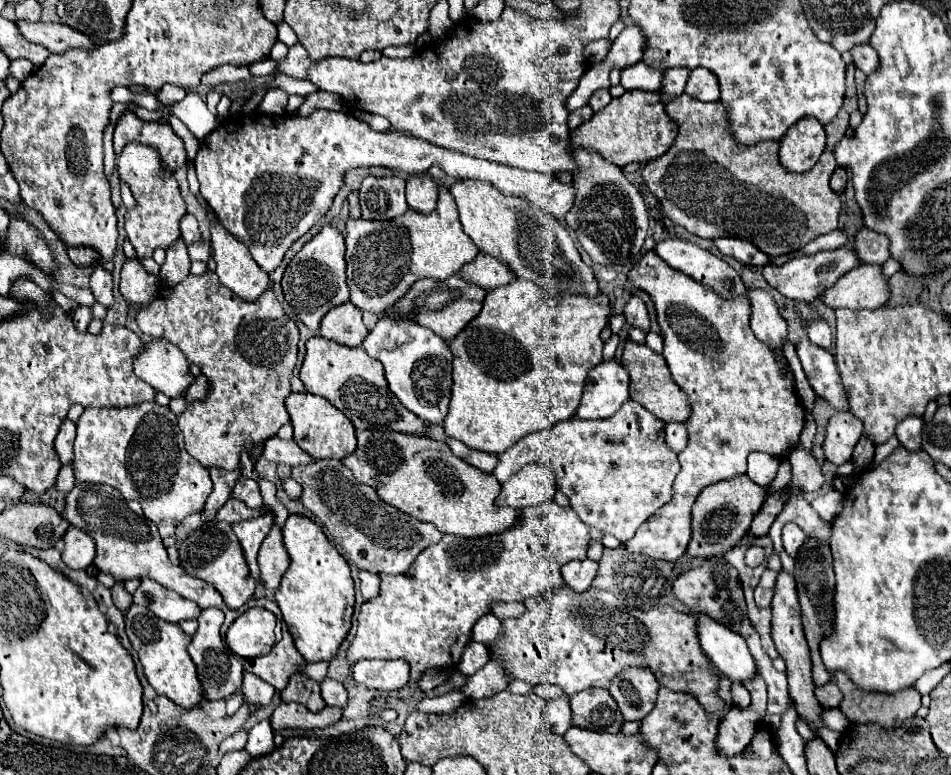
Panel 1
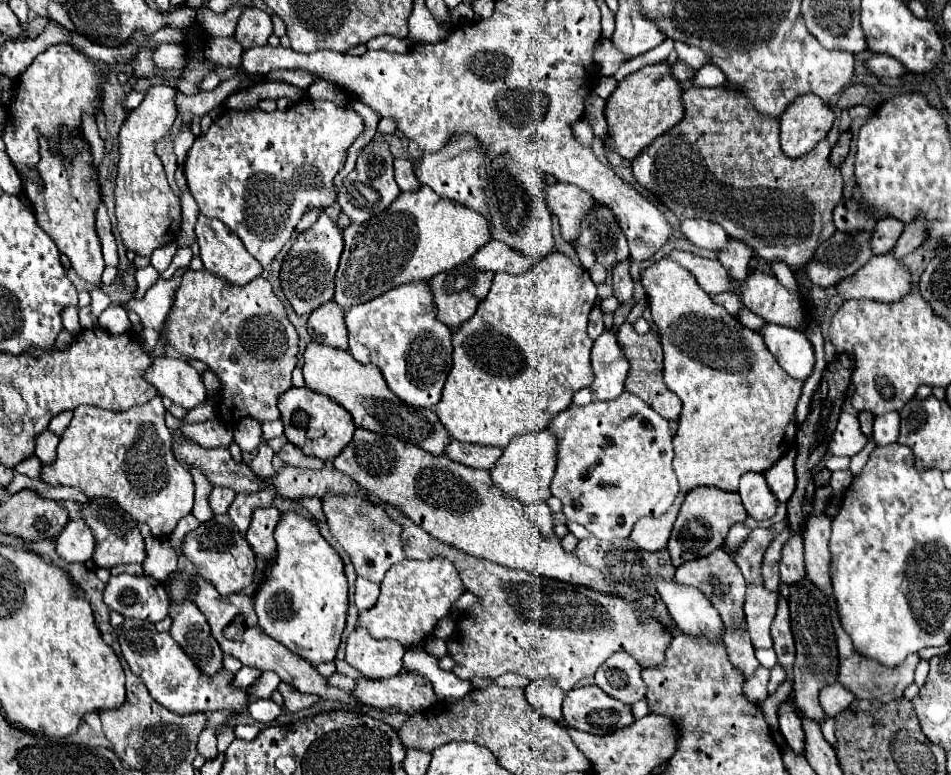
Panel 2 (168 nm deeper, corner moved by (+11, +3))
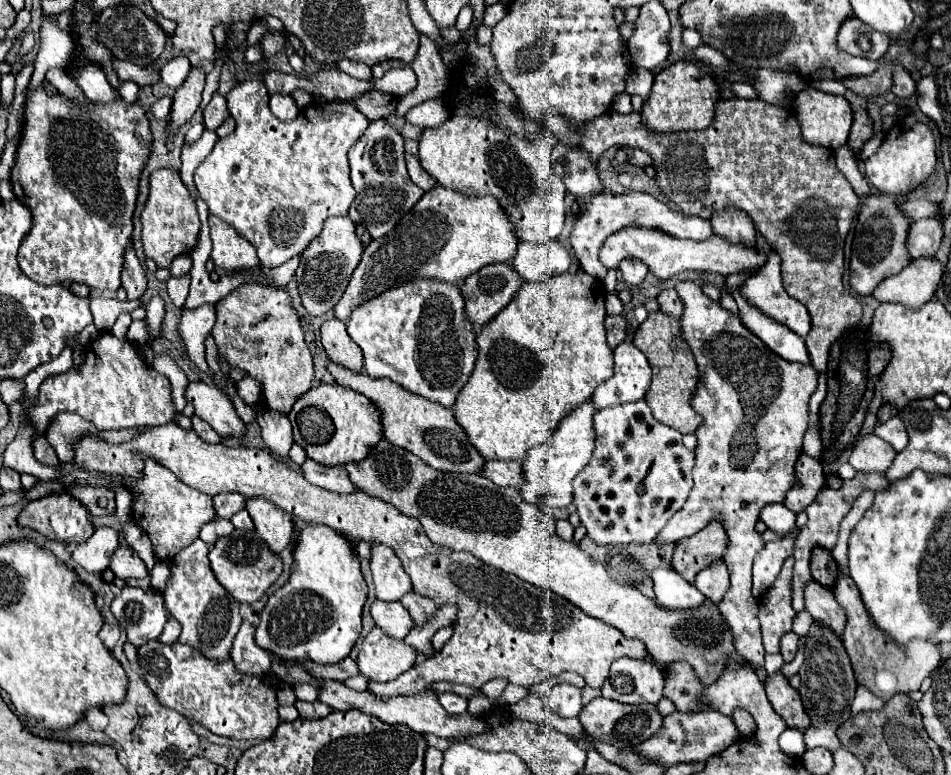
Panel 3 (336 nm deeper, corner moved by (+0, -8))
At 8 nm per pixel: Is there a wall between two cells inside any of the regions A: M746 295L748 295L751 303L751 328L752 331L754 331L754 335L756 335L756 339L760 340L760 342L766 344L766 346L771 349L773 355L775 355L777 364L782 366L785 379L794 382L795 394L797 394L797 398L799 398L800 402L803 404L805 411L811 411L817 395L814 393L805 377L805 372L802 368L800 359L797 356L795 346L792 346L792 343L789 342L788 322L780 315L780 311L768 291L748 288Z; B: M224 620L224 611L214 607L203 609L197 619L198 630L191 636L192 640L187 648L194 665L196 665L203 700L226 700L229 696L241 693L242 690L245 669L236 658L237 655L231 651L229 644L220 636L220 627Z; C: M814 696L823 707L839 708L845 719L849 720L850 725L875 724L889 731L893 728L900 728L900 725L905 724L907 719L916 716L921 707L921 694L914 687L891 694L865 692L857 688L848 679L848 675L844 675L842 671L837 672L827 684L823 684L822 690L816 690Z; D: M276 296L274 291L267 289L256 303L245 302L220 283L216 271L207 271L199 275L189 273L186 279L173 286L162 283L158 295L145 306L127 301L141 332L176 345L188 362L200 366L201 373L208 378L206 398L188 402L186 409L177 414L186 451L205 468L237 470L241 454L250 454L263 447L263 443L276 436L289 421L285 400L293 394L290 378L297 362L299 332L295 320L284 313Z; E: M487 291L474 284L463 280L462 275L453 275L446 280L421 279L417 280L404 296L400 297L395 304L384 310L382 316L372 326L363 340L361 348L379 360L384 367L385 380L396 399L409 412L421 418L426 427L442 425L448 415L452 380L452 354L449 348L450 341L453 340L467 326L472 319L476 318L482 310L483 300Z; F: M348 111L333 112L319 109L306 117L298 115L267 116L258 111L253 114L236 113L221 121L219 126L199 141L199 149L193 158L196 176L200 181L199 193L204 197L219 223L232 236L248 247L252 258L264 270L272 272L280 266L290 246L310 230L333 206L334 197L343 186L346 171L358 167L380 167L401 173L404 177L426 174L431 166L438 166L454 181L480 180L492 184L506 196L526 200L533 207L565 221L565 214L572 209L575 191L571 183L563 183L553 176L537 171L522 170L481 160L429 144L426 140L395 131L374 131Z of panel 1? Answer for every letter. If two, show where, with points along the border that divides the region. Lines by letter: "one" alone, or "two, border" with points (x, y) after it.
A: two, border (788, 340), (783, 347), (783, 353), (793, 375), (793, 381)
B: one
C: two, border (832, 678), (842, 696), (837, 707)
D: one
E: two, border (382, 316), (388, 315), (390, 317), (411, 320), (431, 329), (448, 343)
F: one

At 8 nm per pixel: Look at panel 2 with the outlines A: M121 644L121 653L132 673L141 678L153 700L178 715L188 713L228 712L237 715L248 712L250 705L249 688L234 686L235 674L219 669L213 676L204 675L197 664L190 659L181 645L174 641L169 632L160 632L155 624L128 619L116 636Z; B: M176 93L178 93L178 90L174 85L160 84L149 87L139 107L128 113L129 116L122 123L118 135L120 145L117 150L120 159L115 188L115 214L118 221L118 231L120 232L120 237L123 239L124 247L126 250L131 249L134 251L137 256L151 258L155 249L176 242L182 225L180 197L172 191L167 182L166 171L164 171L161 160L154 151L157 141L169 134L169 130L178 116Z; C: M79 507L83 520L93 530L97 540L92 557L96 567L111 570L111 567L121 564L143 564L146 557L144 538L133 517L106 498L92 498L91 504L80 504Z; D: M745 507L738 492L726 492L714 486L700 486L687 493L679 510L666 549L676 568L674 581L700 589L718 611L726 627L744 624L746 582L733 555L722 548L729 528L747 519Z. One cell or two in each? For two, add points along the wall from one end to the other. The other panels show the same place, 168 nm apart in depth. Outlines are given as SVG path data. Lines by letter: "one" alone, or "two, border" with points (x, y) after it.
A: one
B: one
C: one
D: two, border (721, 548), (719, 547), (705, 555), (684, 561), (676, 568)

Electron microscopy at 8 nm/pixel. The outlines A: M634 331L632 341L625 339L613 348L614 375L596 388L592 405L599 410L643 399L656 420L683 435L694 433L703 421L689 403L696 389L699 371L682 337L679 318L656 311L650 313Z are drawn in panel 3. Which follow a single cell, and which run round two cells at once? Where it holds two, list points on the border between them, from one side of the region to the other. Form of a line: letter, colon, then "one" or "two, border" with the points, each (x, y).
A: two, border (632, 340), (647, 359), (651, 370), (650, 383), (643, 395), (643, 399)

